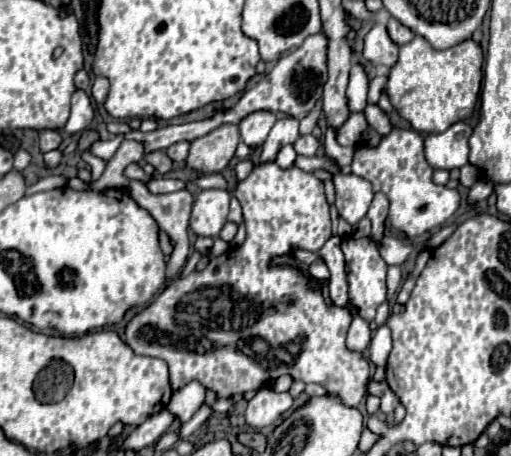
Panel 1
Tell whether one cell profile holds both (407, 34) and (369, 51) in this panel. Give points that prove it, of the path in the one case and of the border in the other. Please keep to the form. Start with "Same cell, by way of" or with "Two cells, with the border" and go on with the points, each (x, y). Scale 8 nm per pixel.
Two cells, with the border (385, 22), (389, 37), (391, 37), (392, 42), (395, 42), (397, 43), (397, 45), (400, 46)

